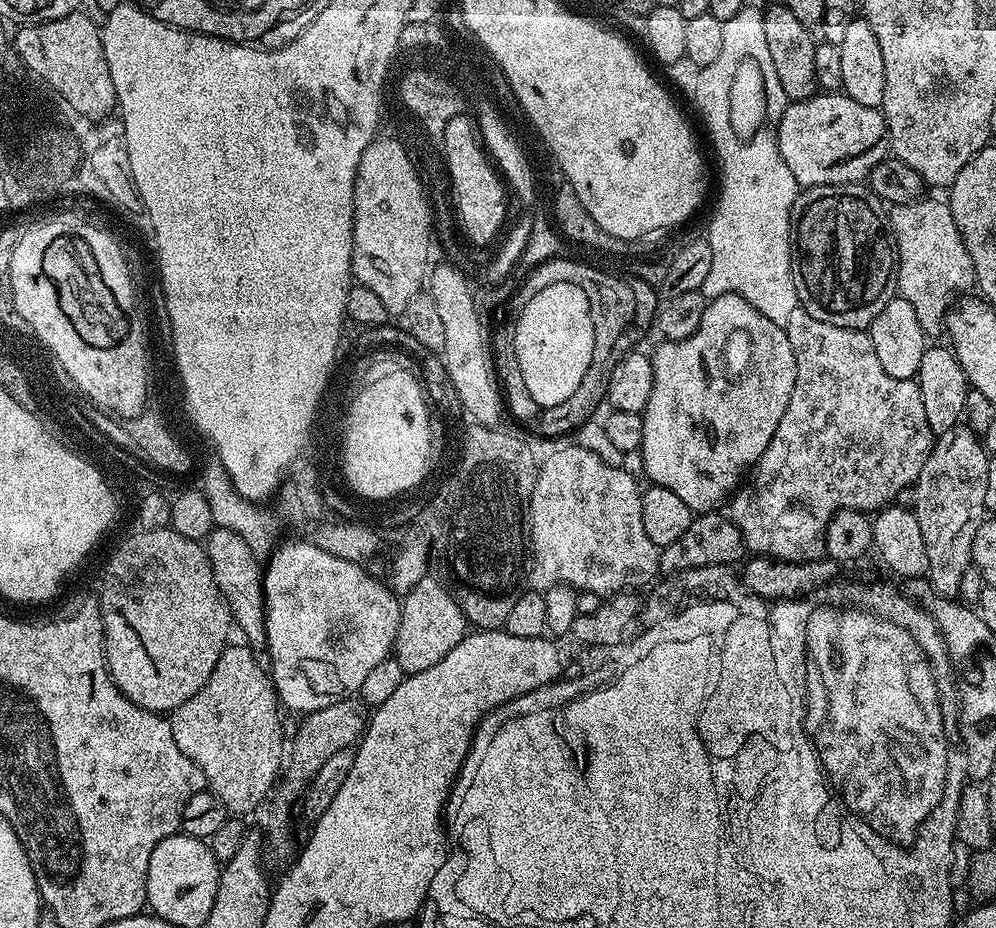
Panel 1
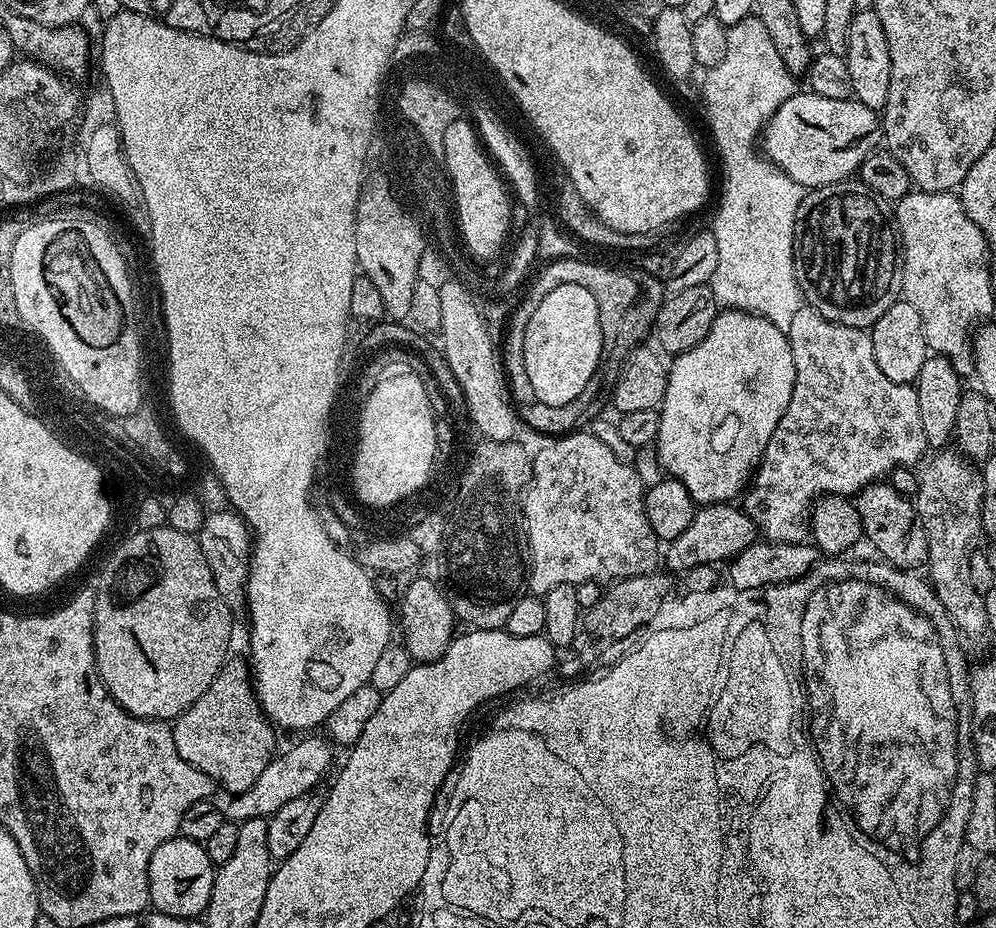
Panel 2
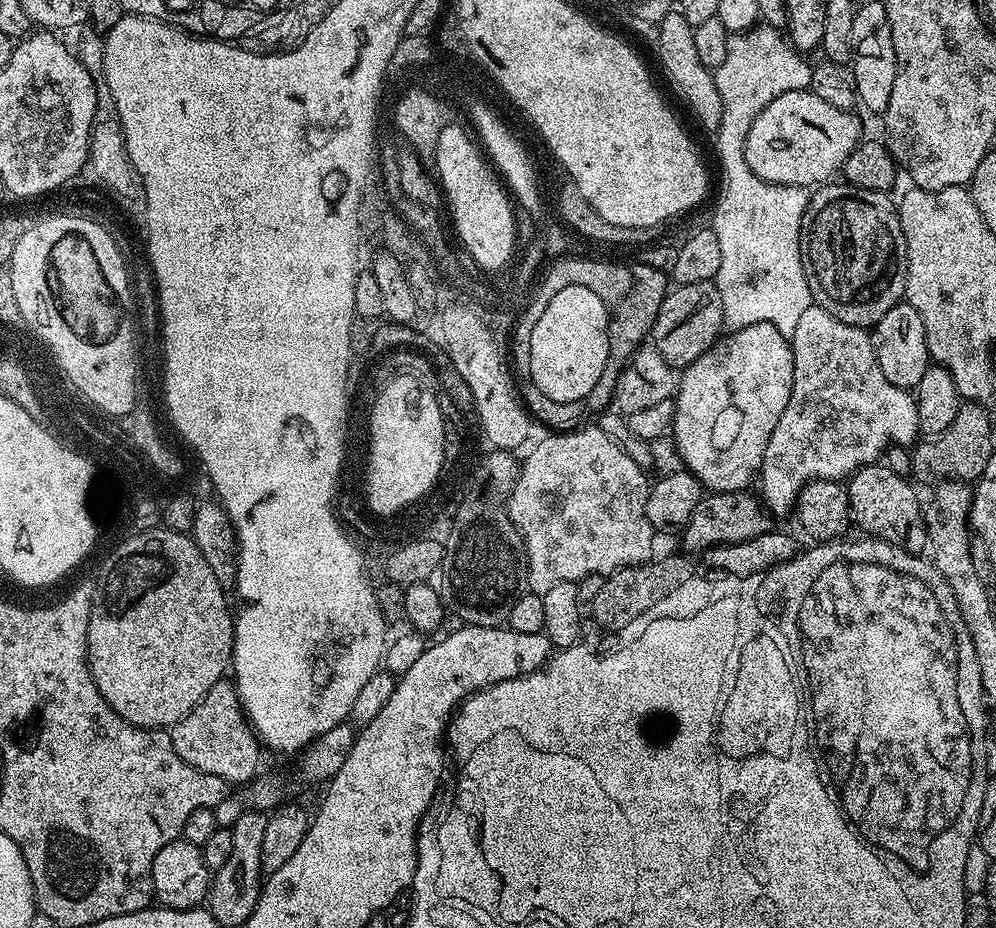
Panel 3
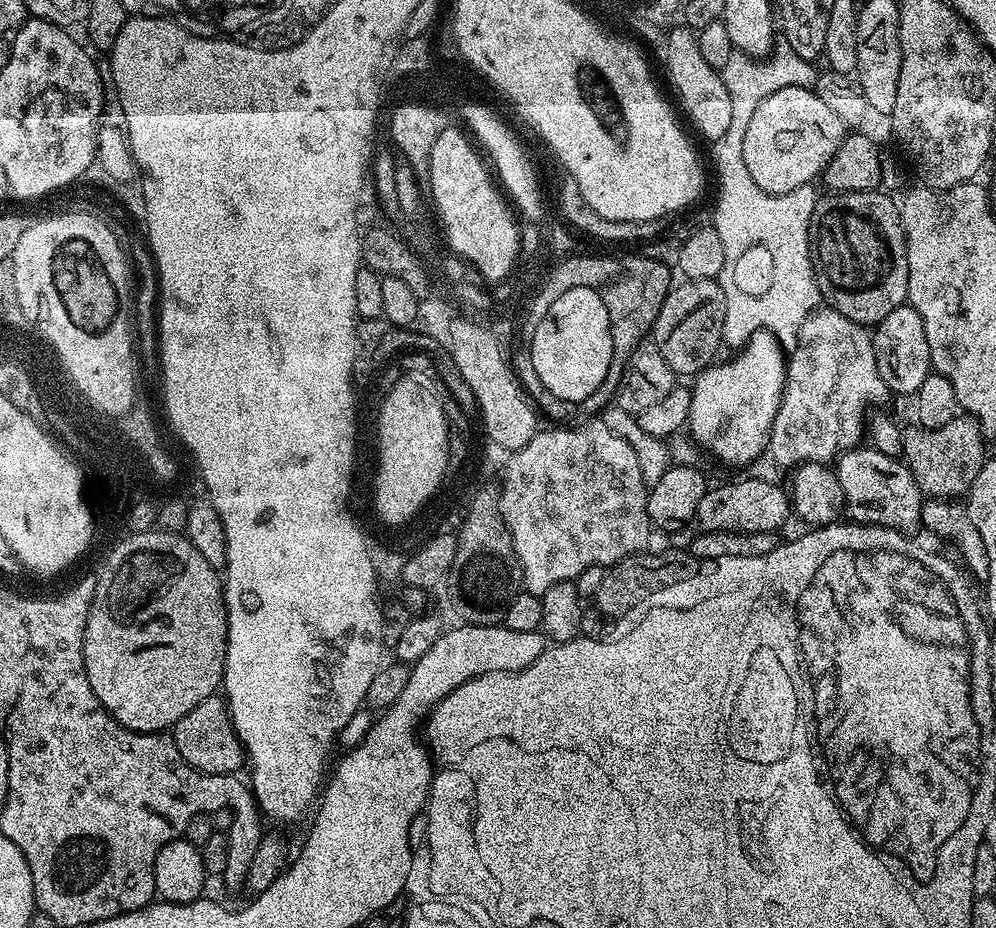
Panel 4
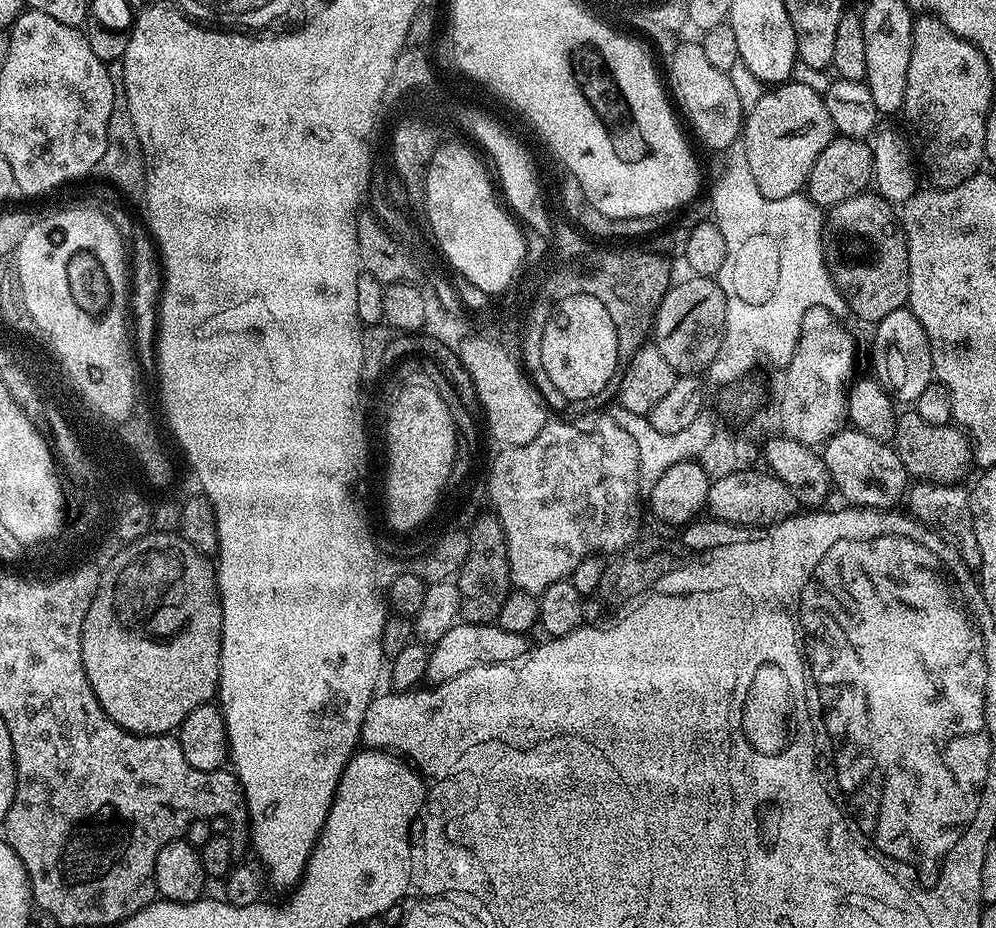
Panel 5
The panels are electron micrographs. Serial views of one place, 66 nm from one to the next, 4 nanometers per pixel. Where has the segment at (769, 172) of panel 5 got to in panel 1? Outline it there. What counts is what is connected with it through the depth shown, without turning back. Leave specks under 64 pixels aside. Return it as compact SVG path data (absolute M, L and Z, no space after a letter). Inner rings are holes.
M822 92L806 100L789 103L780 120L777 140L779 152L794 174L797 185L804 188L859 183L867 179L874 166L887 157L890 148L883 113L877 108L859 105L843 92Z

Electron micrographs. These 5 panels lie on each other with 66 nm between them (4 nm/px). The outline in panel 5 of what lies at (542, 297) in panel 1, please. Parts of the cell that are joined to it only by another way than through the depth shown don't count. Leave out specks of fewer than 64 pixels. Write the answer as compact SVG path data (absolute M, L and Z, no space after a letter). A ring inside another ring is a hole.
M590 294L570 296L559 303L556 316L547 326L546 361L543 367L548 368L547 377L551 377L556 385L561 385L567 393L565 401L588 402L598 394L598 390L605 388L606 382L610 382L614 370L621 367L615 324L606 306Z

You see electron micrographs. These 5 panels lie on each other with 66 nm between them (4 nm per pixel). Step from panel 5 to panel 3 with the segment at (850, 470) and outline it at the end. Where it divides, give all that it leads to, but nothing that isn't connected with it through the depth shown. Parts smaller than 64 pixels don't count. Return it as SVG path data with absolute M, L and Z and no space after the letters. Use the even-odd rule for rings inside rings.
M884 462L866 464L859 468L857 472L847 477L846 487L848 490L848 510L851 519L864 532L869 532L869 537L875 538L884 544L898 544L901 548L917 554L923 553L929 547L928 525L924 522L924 508L920 500L916 497L916 492L912 489L911 479L894 474Z

